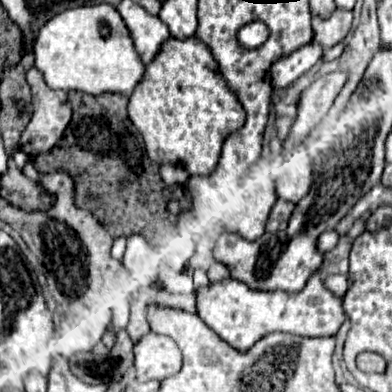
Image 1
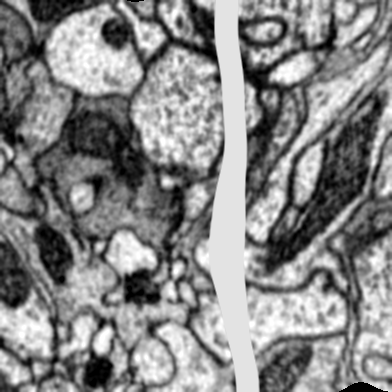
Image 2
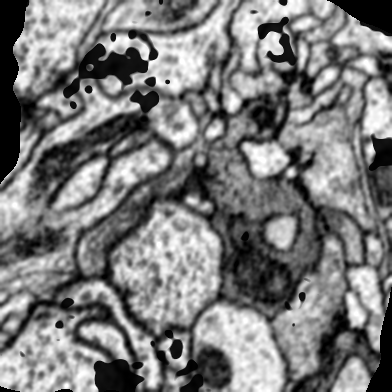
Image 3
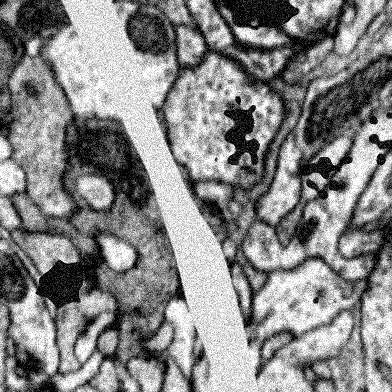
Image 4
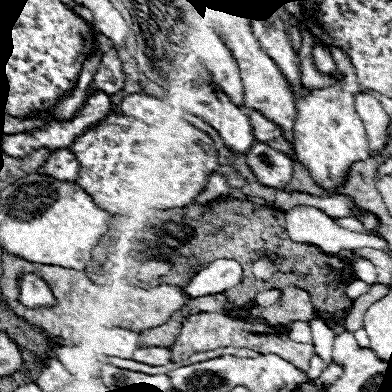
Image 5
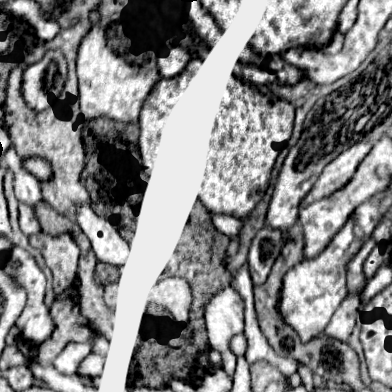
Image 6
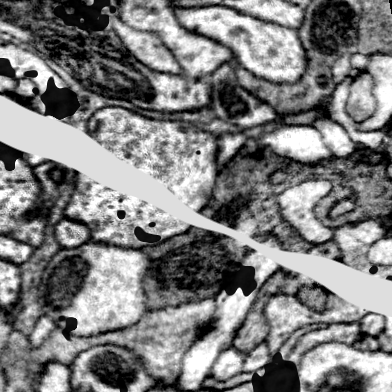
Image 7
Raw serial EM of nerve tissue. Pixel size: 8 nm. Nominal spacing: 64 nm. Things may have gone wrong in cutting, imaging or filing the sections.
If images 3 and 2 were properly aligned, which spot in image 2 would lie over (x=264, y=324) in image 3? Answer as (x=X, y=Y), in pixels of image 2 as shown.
(x=84, y=95)

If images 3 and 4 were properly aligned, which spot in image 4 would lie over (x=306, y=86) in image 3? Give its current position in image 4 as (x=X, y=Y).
(x=107, y=343)

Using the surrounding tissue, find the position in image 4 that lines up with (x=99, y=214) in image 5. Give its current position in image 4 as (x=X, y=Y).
(x=162, y=105)

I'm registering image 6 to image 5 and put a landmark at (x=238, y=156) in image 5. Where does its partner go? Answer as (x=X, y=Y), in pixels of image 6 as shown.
(x=254, y=224)

